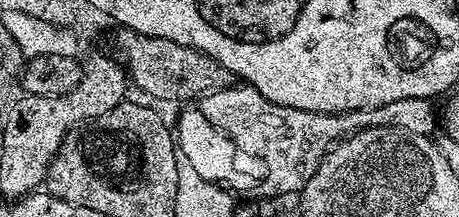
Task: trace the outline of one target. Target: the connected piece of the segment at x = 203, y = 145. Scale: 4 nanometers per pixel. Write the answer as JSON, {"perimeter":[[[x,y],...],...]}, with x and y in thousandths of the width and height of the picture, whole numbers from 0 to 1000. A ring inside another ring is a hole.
{"perimeter":[[[538,392],[521,396],[497,396],[403,488],[410,498],[392,530],[392,604],[388,585],[388,696],[399,747],[410,747],[420,770],[410,765],[427,816],[486,853],[514,889],[542,880],[566,917],[593,917],[599,899],[643,903],[660,880],[667,834],[684,816],[693,760],[706,737],[706,710],[728,659],[739,659],[769,604],[786,604],[791,585],[874,585],[878,604],[904,622],[939,627],[950,585],[950,512],[941,498],[941,456],[885,447],[876,465],[850,465],[850,484],[804,493],[800,512],[717,521],[617,493],[571,447],[562,410]]]}

